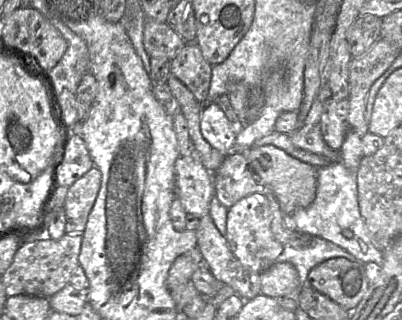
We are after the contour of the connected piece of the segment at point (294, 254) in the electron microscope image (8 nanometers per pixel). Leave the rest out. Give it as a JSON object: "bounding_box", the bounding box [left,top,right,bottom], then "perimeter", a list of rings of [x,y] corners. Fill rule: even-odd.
{"bounding_box":[276,236,359,286],"perimeter":[[[315,236],[303,248],[285,245],[276,262],[287,262],[298,272],[300,286],[307,281],[309,271],[319,263],[333,257],[343,257],[350,261],[359,261],[346,250],[324,238]]]}

